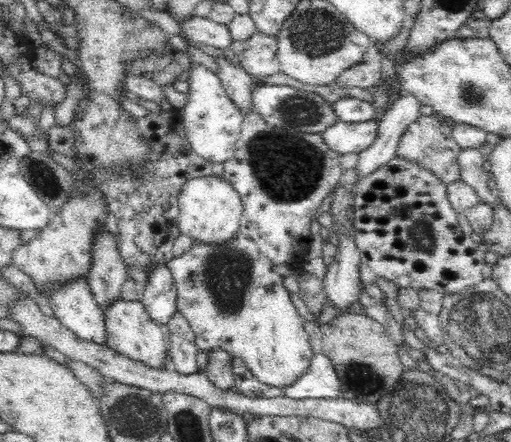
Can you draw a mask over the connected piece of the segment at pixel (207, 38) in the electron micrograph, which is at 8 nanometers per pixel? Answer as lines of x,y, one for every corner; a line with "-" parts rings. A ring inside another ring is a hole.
190,16
187,22
180,24
180,28
184,36
188,36
195,43
218,49
229,49
234,44
229,27
209,20
209,17

